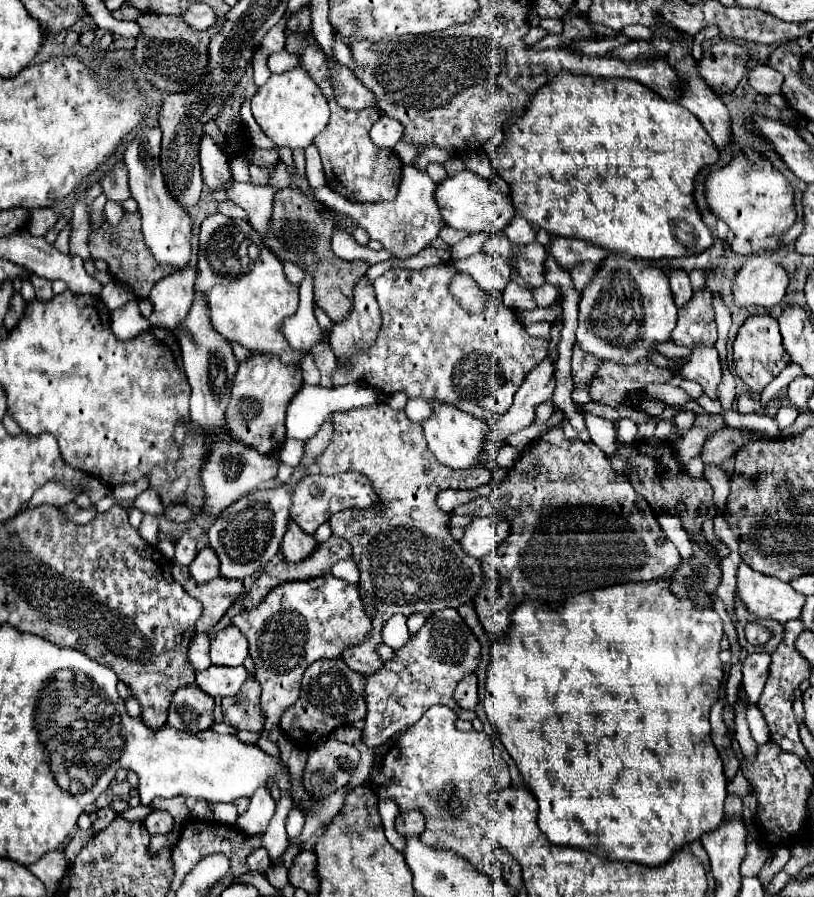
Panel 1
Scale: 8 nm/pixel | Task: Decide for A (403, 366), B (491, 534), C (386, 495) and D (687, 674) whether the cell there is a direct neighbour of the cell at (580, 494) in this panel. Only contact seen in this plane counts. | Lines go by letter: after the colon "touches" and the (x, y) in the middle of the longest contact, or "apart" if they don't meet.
A: apart
B: touches (501, 540)
C: touches (482, 573)
D: touches (569, 595)

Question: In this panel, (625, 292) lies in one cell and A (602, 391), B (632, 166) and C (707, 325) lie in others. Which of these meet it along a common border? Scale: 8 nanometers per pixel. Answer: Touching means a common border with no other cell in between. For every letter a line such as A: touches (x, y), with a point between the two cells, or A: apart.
A: touches (623, 364)
B: touches (635, 257)
C: touches (675, 324)

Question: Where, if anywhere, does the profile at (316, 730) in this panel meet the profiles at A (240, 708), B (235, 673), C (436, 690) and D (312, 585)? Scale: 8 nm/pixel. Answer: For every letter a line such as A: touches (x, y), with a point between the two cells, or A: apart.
A: apart
B: apart
C: touches (364, 697)
D: touches (300, 683)

